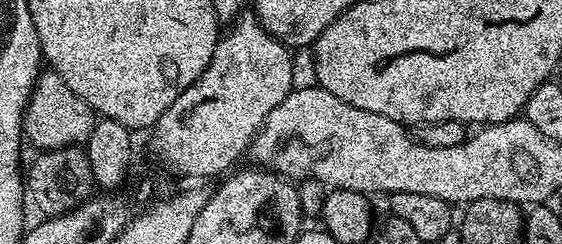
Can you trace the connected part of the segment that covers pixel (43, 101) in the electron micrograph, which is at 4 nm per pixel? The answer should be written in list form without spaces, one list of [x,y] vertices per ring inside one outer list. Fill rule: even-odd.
[[[52,69],[42,70],[37,76],[37,83],[33,86],[33,92],[29,103],[25,106],[25,122],[23,124],[23,135],[37,146],[38,152],[54,151],[64,147],[81,147],[91,137],[95,122],[95,112],[83,97],[71,93]]]

